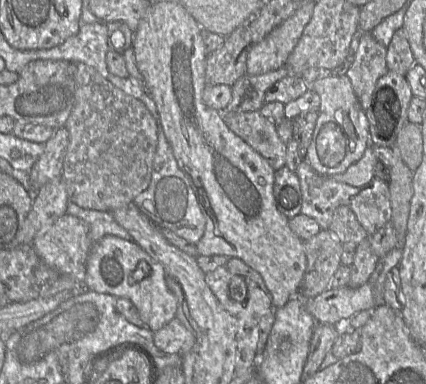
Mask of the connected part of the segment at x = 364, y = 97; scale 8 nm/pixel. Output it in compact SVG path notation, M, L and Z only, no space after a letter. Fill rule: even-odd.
M371 33L363 34L355 60L346 75L364 111L370 106L378 80L388 71L387 47L380 44Z

